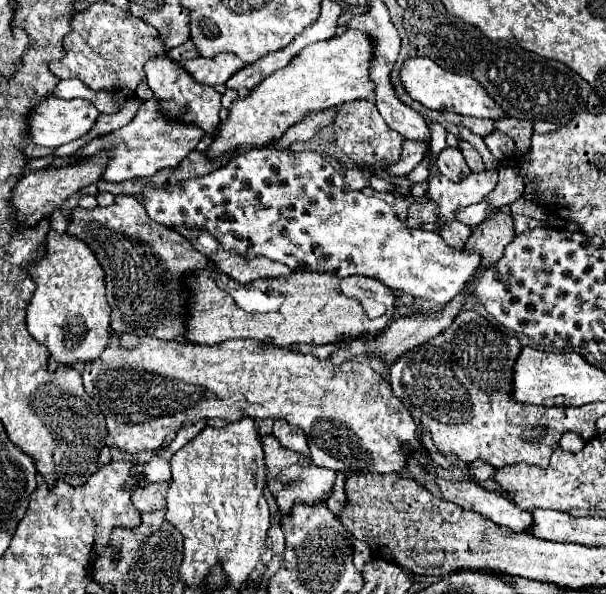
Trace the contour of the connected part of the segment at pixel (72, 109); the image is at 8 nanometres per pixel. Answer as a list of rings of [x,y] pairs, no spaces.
[[[48,96],[46,100],[40,102],[40,106],[34,108],[34,112],[30,112],[28,122],[30,122],[30,140],[36,146],[48,146],[48,148],[58,148],[62,144],[68,144],[72,140],[82,138],[96,122],[98,118],[98,110],[82,98],[74,98],[74,100],[60,100],[56,96]]]

